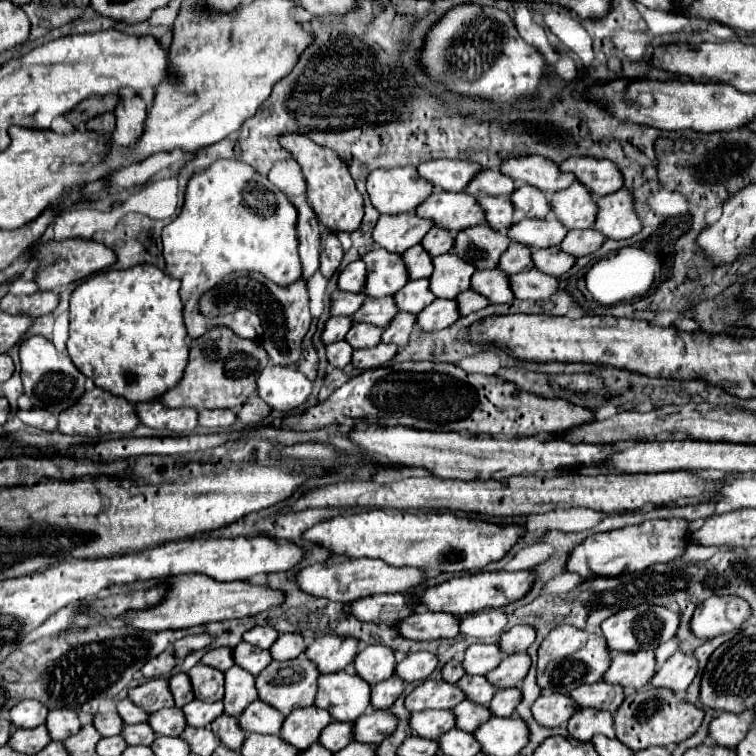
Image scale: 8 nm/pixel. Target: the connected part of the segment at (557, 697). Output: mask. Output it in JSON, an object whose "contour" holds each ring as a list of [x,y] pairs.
{"contour":[[[551,693],[551,695],[541,695],[533,707],[533,717],[545,725],[545,727],[559,727],[561,723],[567,723],[571,719],[571,715],[577,709],[575,701],[569,695],[563,693]]]}

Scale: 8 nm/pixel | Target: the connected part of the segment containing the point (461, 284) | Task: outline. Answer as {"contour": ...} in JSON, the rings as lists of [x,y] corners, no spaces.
{"contour":[[[445,253],[433,257],[433,275],[431,275],[431,291],[441,299],[455,299],[461,291],[469,289],[469,279],[477,269],[467,261],[461,261],[455,253]]]}

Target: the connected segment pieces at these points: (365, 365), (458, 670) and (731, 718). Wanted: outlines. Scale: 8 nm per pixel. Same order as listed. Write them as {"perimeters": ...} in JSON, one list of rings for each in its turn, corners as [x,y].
{"perimeters":[[[[379,343],[373,349],[357,349],[353,351],[353,367],[357,369],[377,369],[387,365],[397,355],[397,345]]],[[[451,659],[451,661],[443,667],[443,679],[445,679],[445,681],[449,681],[449,683],[457,683],[463,675],[465,675],[465,669],[463,669],[461,661]]],[[[753,711],[745,713],[721,713],[709,725],[709,737],[723,747],[733,747],[753,725]]]]}

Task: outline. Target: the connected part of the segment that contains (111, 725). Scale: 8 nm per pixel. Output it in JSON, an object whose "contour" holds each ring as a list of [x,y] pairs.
{"contour":[[[97,713],[93,715],[93,723],[103,737],[121,735],[121,729],[123,729],[123,721],[121,717],[117,717],[117,713]]]}

